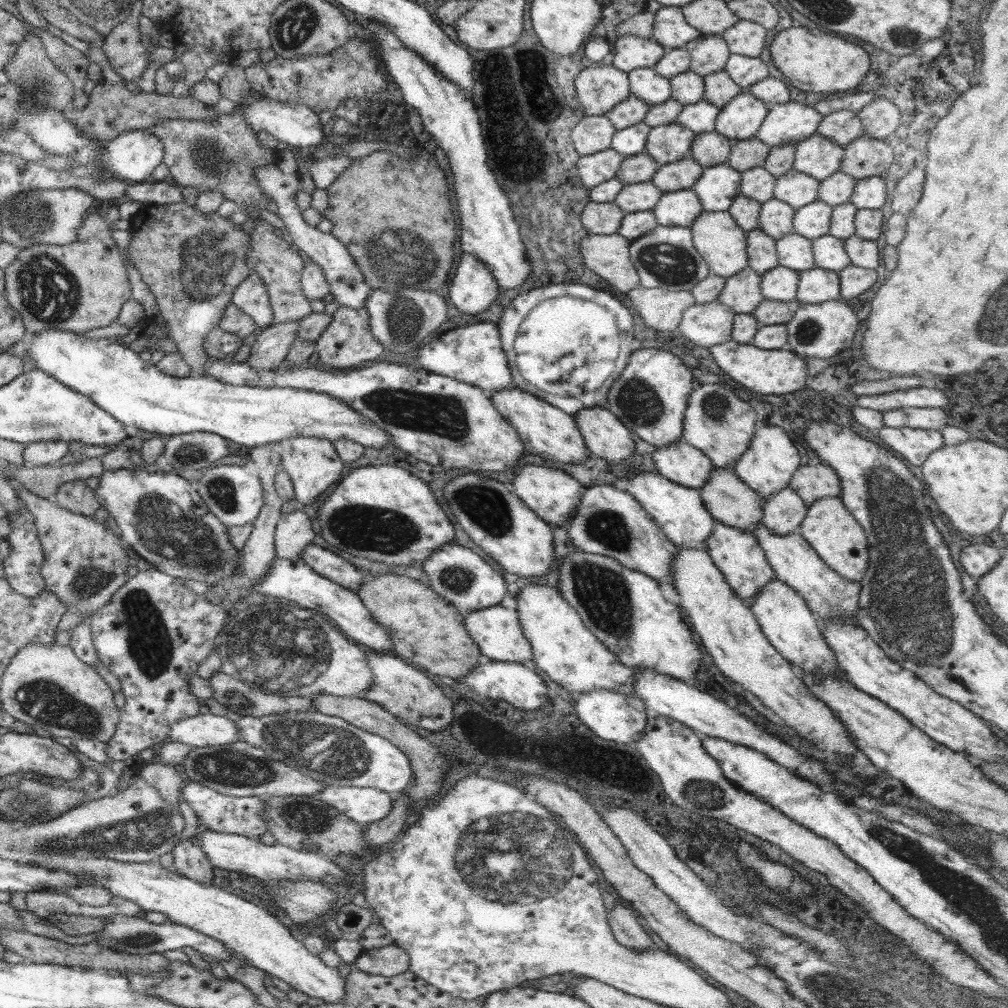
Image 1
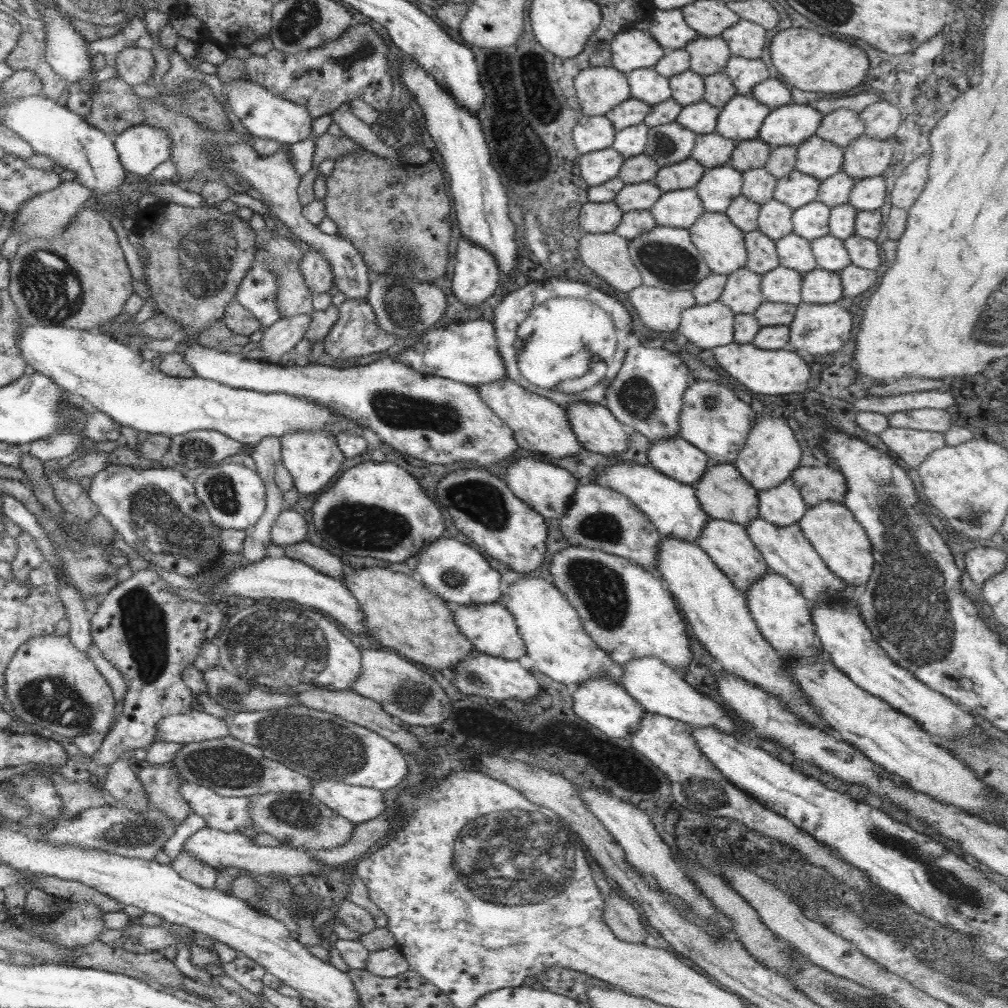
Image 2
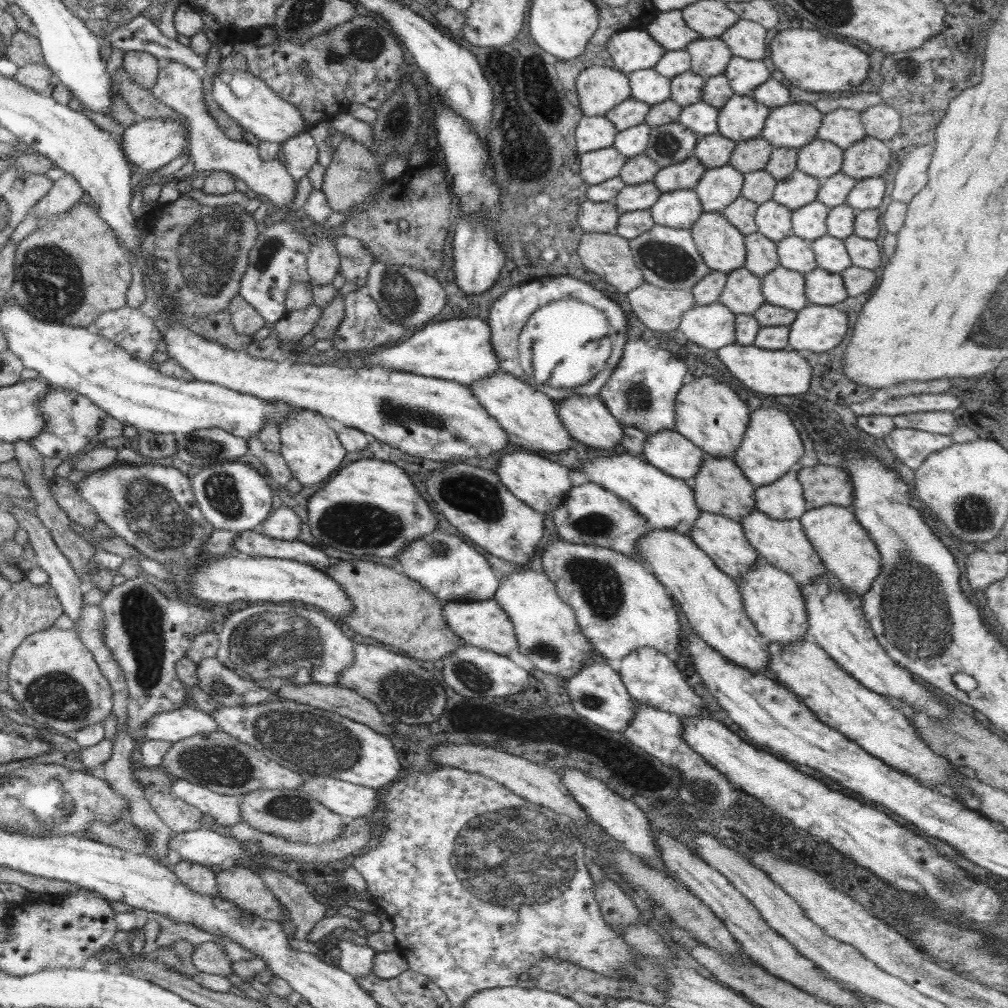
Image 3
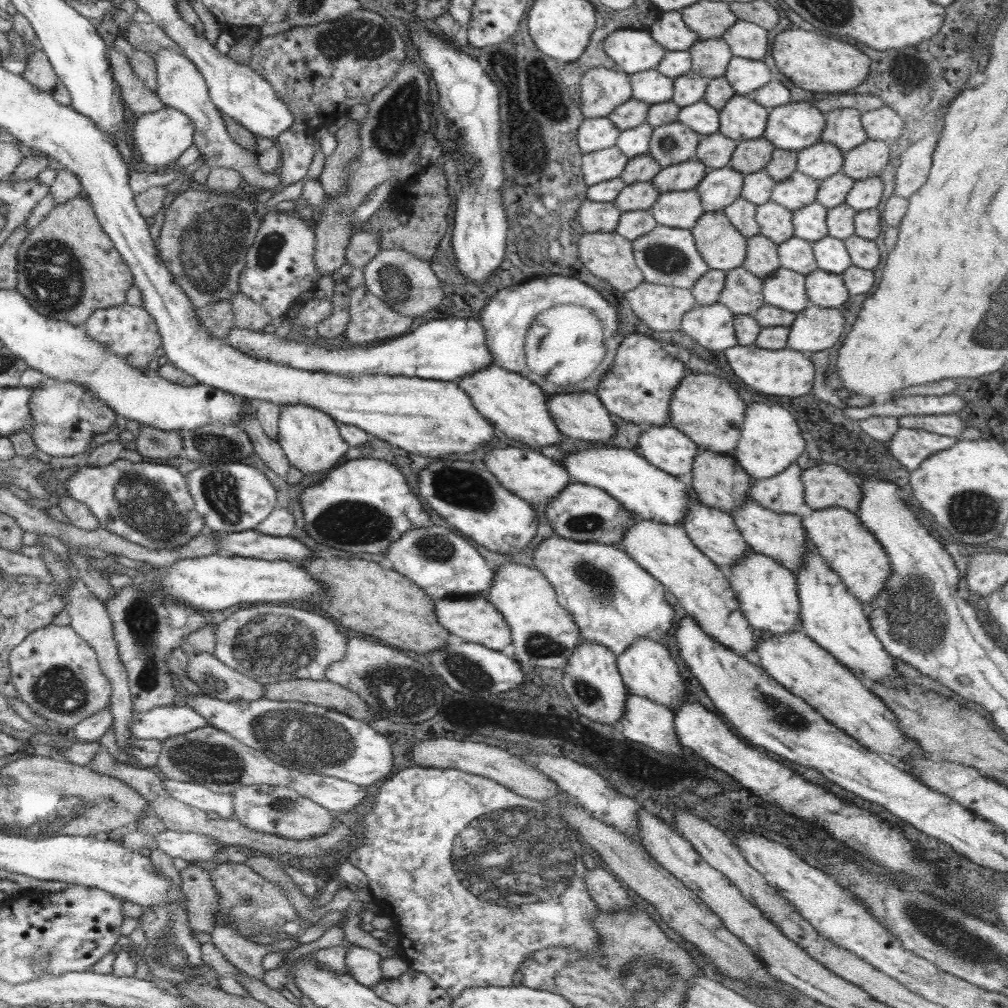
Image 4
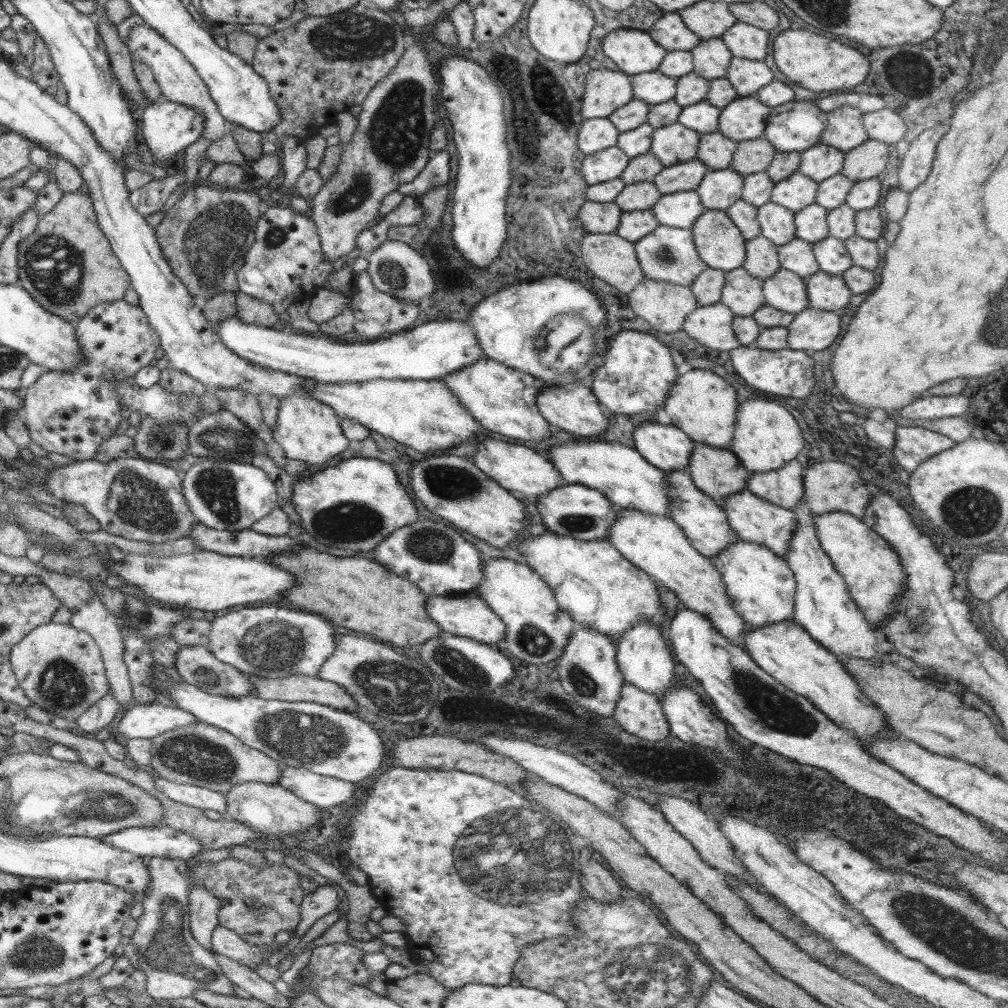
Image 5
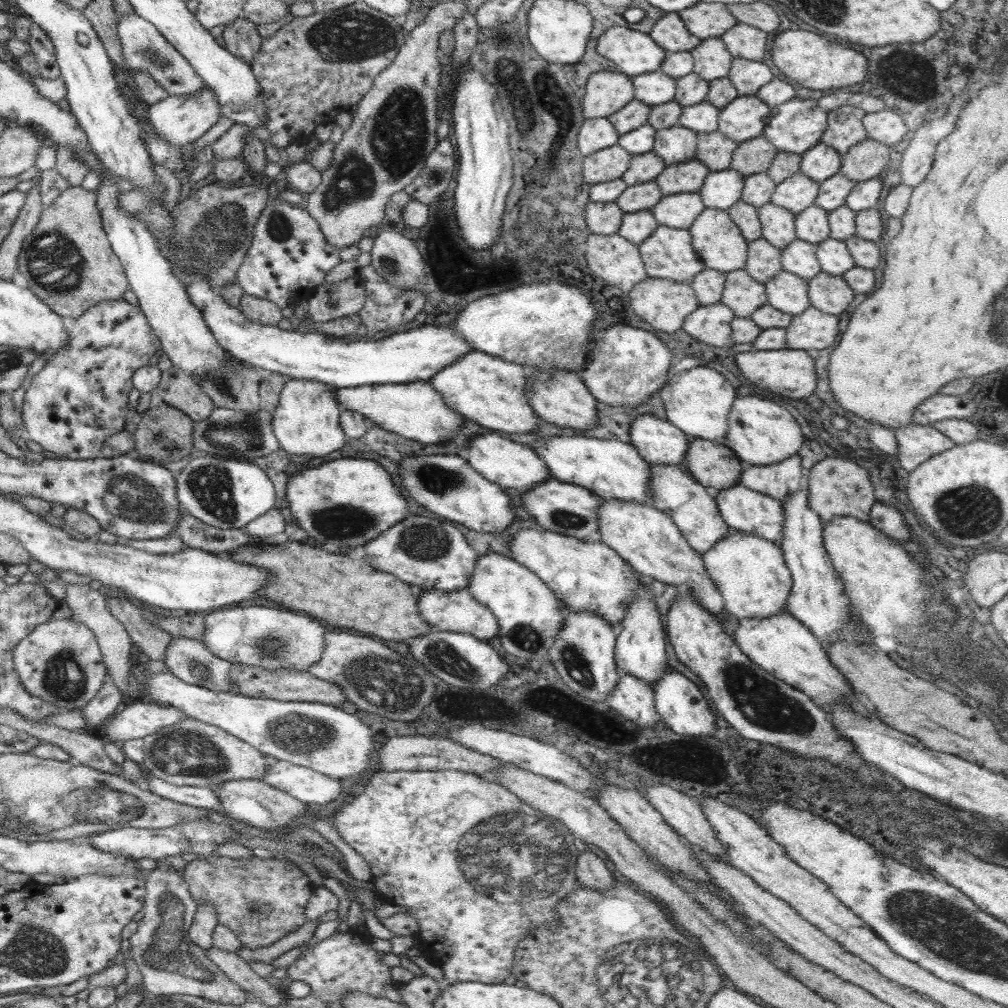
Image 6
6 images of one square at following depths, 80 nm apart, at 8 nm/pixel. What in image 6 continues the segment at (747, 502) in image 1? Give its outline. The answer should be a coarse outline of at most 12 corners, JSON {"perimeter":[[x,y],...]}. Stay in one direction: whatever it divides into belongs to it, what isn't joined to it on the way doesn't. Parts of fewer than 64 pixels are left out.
{"perimeter":[[692,437],[683,465],[712,492],[739,484],[725,443]]}

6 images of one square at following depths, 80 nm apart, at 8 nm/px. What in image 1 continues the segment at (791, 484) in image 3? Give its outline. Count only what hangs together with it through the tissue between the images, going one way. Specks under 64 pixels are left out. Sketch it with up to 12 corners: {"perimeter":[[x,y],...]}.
{"perimeter":[[789,486],[764,500],[761,524],[792,534],[808,505]]}

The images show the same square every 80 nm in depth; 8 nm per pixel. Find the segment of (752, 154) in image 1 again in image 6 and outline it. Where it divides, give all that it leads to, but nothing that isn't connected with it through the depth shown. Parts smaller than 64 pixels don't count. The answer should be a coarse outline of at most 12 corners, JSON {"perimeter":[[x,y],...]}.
{"perimeter":[[763,135],[743,141],[730,169],[767,173],[777,152]]}

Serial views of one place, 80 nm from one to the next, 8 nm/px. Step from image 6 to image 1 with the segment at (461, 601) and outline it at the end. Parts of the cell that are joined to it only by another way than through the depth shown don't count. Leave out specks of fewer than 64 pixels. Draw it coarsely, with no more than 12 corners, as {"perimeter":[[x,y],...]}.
{"perimeter":[[516,609],[463,616],[486,660],[522,664],[532,650]]}

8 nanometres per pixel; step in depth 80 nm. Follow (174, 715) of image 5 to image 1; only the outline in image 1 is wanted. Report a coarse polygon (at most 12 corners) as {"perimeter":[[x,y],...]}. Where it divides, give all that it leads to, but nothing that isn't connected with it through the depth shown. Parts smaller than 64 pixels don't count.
{"perimeter":[[198,713],[173,722],[169,740],[193,747],[241,740],[234,721]]}

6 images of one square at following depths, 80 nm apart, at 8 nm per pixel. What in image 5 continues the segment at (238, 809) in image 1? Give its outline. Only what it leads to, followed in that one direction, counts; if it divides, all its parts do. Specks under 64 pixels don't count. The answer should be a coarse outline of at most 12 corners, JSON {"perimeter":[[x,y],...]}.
{"perimeter":[[170,782],[154,783],[174,802],[226,816],[225,795],[201,786]]}

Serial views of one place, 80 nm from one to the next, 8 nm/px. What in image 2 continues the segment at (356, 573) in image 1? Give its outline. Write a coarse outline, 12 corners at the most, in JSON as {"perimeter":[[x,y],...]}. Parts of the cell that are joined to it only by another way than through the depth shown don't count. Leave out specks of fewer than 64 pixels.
{"perimeter":[[307,540],[280,546],[284,556],[301,560],[341,581],[342,560]]}

